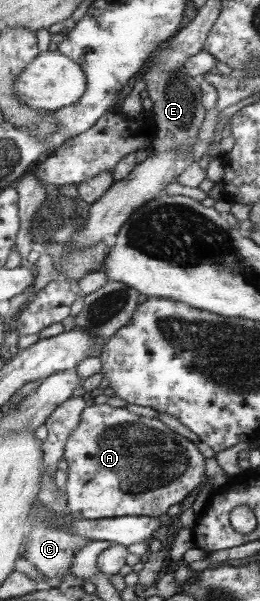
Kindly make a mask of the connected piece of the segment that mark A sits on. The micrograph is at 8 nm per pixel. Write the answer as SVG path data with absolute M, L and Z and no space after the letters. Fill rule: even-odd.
M95 404L94 406L88 406L81 415L80 423L78 427L70 434L67 444L64 448L63 457L68 461L68 481L64 485L64 493L66 497L67 511L76 520L96 520L100 518L121 518L124 516L150 516L160 517L164 515L164 512L174 506L174 504L182 504L182 498L186 500L186 496L202 486L206 482L207 475L207 458L204 458L200 454L196 444L190 442L188 438L172 432L168 426L160 422L158 419L146 418L146 416L137 416L132 412L128 412L127 408L113 408L108 404Z

